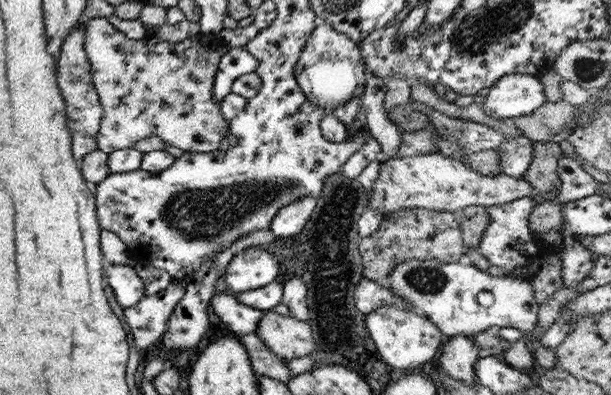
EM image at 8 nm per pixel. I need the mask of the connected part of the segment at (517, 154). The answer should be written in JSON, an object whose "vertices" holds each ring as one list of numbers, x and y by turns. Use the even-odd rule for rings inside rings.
{"vertices":[[525,136,508,137,494,150,497,153,497,166,501,173,521,177,533,157,533,141]]}

